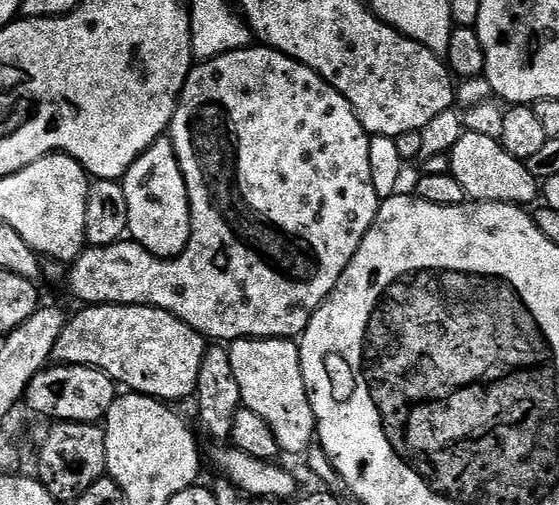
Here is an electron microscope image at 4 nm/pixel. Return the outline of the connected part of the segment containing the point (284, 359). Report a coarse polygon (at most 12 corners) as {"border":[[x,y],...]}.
{"border":[[229,344],[242,407],[279,452],[305,456],[316,424],[299,344]]}

